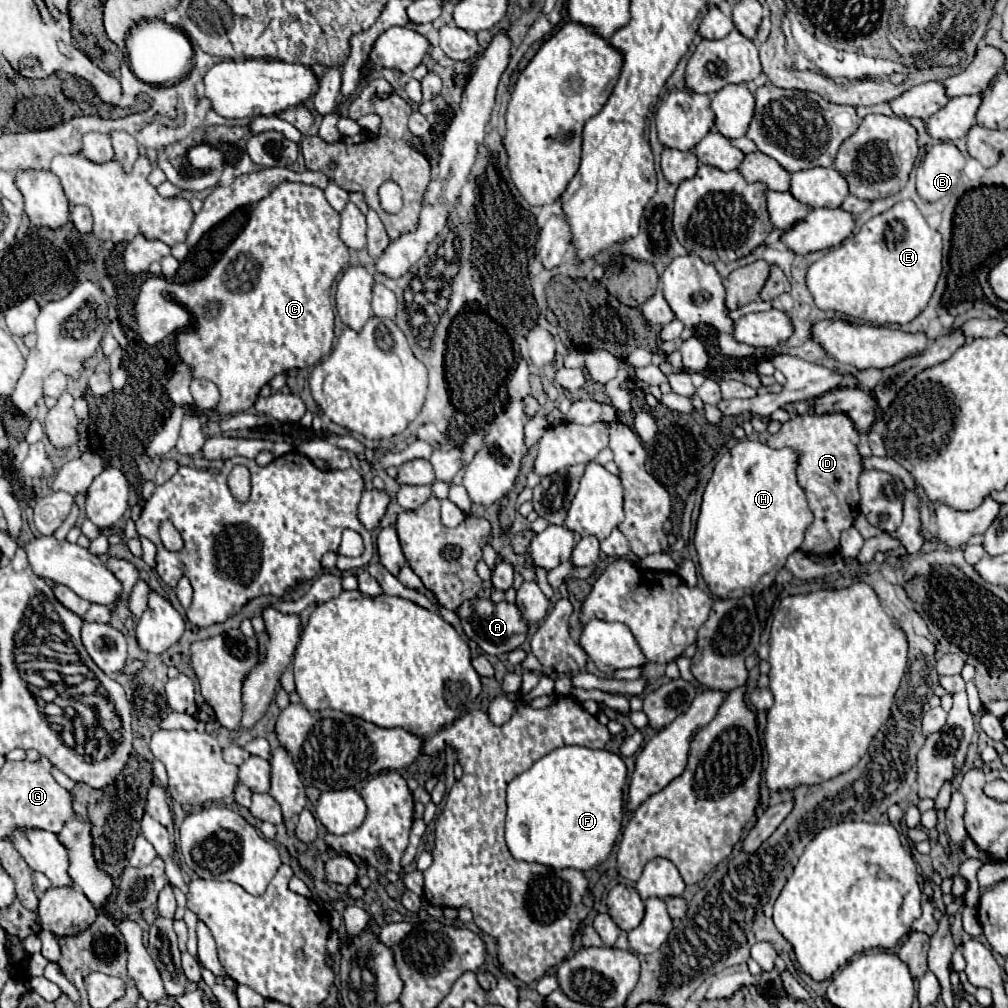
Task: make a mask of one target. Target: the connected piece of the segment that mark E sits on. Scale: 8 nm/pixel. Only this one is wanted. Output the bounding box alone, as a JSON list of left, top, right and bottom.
[807,200,941,326]

